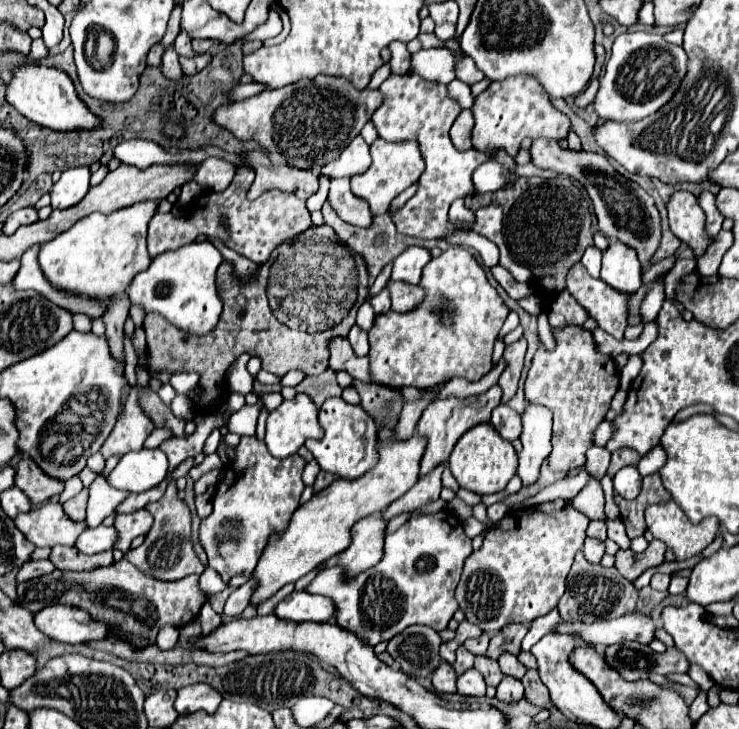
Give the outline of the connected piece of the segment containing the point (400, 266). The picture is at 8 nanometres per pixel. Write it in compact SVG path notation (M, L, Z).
M410 245L406 247L394 261L394 269L392 269L392 279L396 281L408 281L412 285L416 285L422 277L422 269L424 265L432 259L430 249L420 247L420 245Z

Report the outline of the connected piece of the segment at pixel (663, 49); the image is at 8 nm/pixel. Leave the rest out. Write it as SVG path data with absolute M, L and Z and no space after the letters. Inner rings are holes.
M622 33L616 37L612 55L600 77L600 89L596 93L596 113L602 119L634 123L666 105L678 91L686 77L688 55L680 45L664 41L656 33Z

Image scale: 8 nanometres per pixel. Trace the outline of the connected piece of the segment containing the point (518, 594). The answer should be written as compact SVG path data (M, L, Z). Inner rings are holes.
M570 499L516 509L500 519L486 533L482 547L464 561L456 599L466 619L492 635L508 623L528 625L536 617L550 613L564 595L574 555L586 539L588 521Z

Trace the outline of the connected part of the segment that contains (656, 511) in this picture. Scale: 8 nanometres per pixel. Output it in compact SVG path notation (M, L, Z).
M674 501L666 505L650 505L646 509L646 525L654 539L664 541L666 547L674 551L676 561L702 553L718 535L716 517L706 517L706 521L694 525Z

